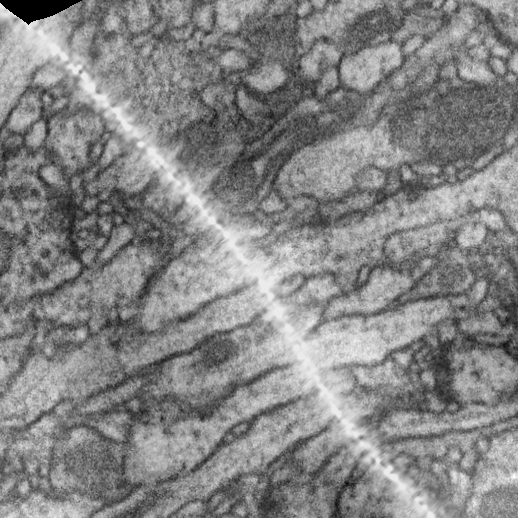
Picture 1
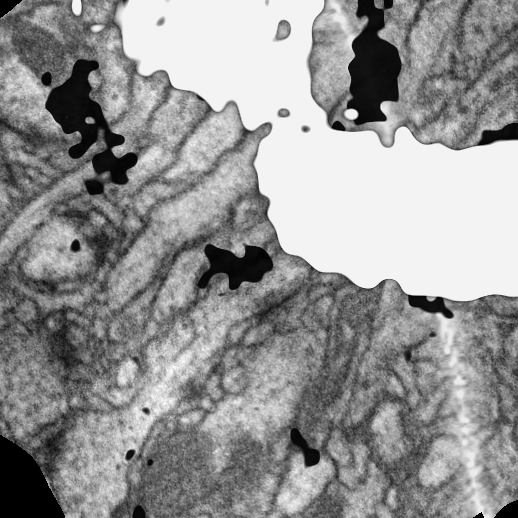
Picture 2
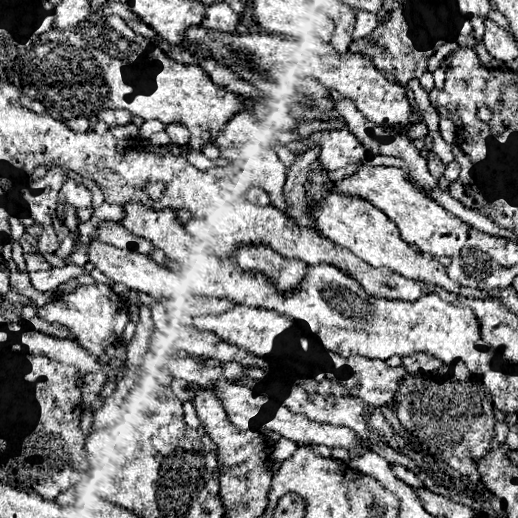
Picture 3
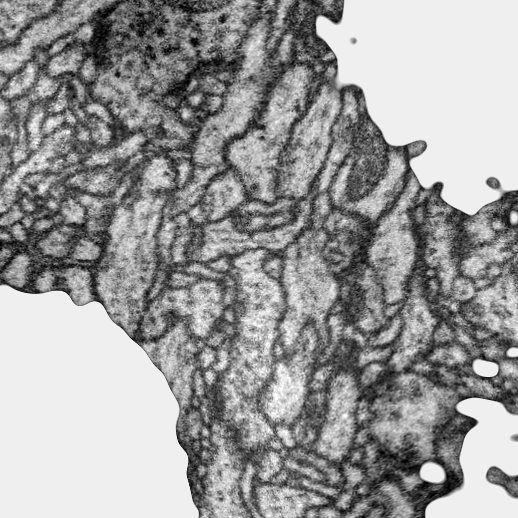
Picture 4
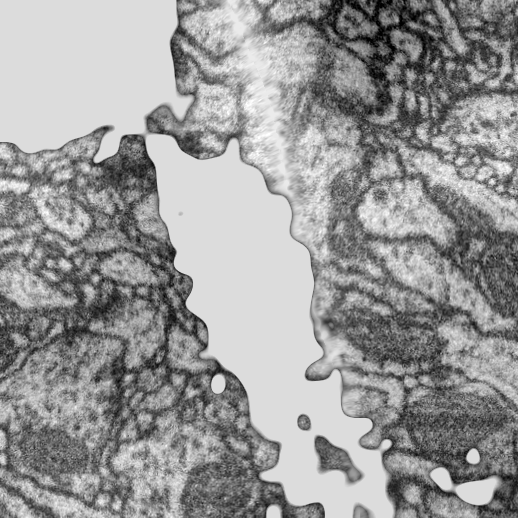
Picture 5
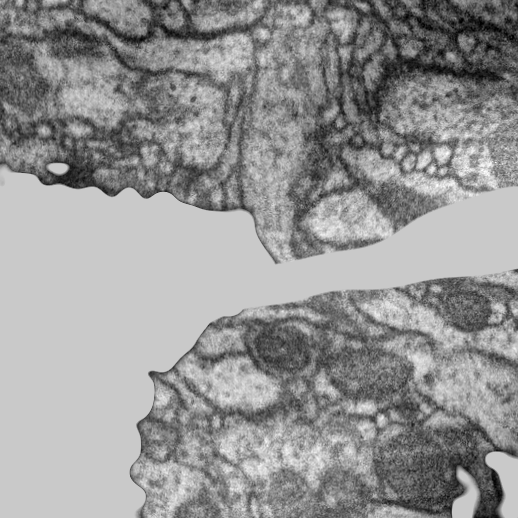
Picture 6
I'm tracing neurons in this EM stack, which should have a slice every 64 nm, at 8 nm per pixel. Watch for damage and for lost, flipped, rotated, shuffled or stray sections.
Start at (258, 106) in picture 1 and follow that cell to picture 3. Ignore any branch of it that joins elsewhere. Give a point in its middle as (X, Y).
(322, 27)

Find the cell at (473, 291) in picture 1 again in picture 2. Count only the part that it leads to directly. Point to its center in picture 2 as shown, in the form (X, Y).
(100, 331)

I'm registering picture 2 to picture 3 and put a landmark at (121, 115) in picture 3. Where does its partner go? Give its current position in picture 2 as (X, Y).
(195, 419)

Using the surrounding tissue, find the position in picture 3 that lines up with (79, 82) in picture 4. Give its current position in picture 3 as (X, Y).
(472, 47)

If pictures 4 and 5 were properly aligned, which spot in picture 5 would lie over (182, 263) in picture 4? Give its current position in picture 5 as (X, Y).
(308, 120)

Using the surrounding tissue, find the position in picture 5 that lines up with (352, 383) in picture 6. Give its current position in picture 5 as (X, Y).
(377, 347)

